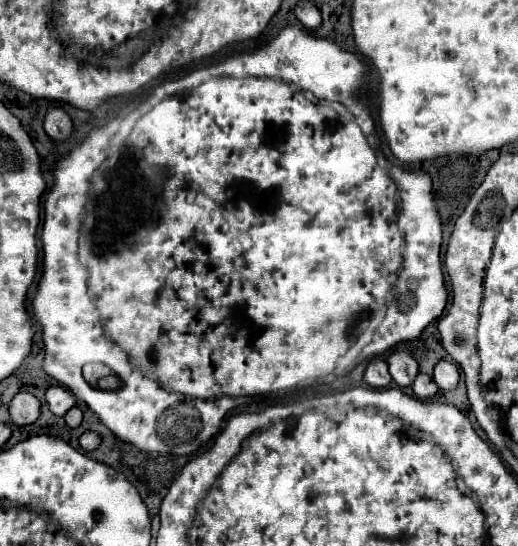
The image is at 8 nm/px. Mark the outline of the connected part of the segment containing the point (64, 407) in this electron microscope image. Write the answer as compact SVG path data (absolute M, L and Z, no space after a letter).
M50 387L46 391L46 401L48 401L50 411L54 415L58 415L58 417L62 417L68 409L72 409L76 405L74 395L68 389L64 389L64 387Z

